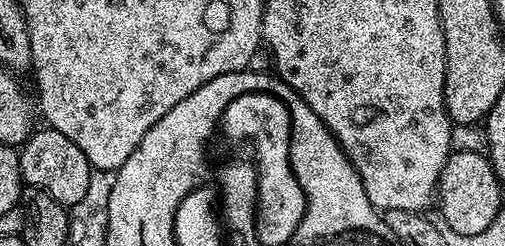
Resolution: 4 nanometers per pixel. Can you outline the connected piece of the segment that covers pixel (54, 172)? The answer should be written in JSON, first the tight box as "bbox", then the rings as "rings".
{"bbox":[19,128,93,207],"rings":[[[51,128],[43,129],[29,134],[27,142],[19,147],[20,177],[23,185],[47,192],[66,207],[79,207],[93,172],[92,166],[86,160],[86,152],[82,152],[82,148],[74,144],[74,140],[66,140],[62,132]]]}

